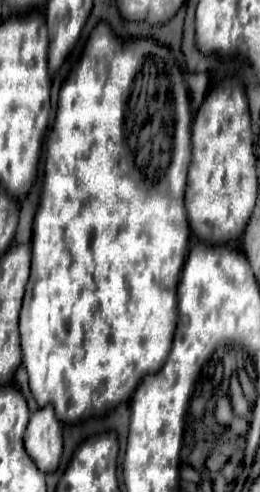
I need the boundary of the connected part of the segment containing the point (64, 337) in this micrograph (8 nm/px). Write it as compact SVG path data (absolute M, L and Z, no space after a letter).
M98 23L90 35L84 55L78 67L70 73L60 89L58 113L52 127L52 139L48 139L46 167L44 167L44 185L42 199L34 219L34 237L32 237L32 273L30 289L32 295L26 295L22 315L20 315L20 337L22 337L22 365L28 373L30 391L40 407L52 405L56 417L66 425L78 425L80 419L92 417L100 411L112 409L122 401L128 401L138 387L138 381L150 373L158 373L166 363L166 357L172 347L174 329L178 323L178 277L188 255L190 227L184 213L184 185L186 173L190 167L190 99L182 79L182 71L170 53L170 49L158 45L152 39L134 39L122 43L106 23Z

